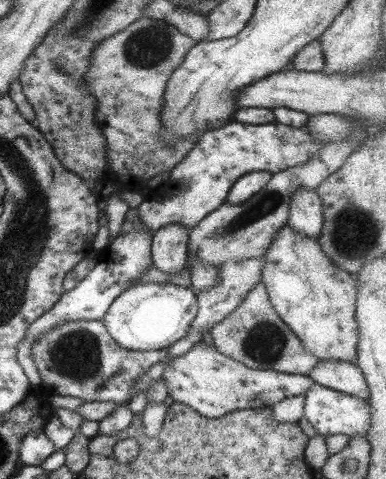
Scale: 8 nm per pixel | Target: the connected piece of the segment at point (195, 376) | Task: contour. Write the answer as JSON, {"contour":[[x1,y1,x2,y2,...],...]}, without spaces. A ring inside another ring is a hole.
{"contour":[[203,341,185,354,172,358,164,366,161,378,173,403,187,406,205,418,217,418,235,410,273,407,285,398,303,396,309,386,315,383,305,375,247,368]]}

